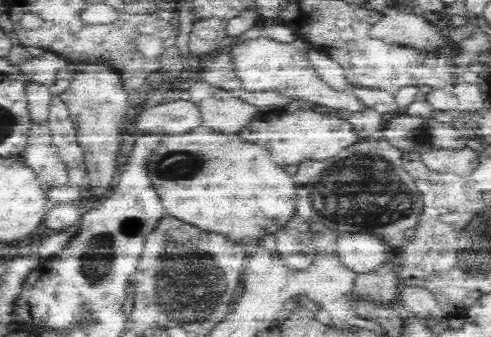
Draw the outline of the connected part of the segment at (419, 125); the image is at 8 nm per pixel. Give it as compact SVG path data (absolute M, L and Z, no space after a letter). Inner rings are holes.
M405 112L390 115L385 122L385 128L377 136L403 154L422 155L430 150L466 147L465 136L460 130L452 128L452 123L410 116Z

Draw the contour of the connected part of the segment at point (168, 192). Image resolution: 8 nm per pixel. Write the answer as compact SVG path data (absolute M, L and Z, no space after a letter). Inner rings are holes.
M204 126L161 138L146 160L146 175L166 216L244 244L278 232L296 208L292 178L272 162L268 150L243 142L238 134L222 134Z

